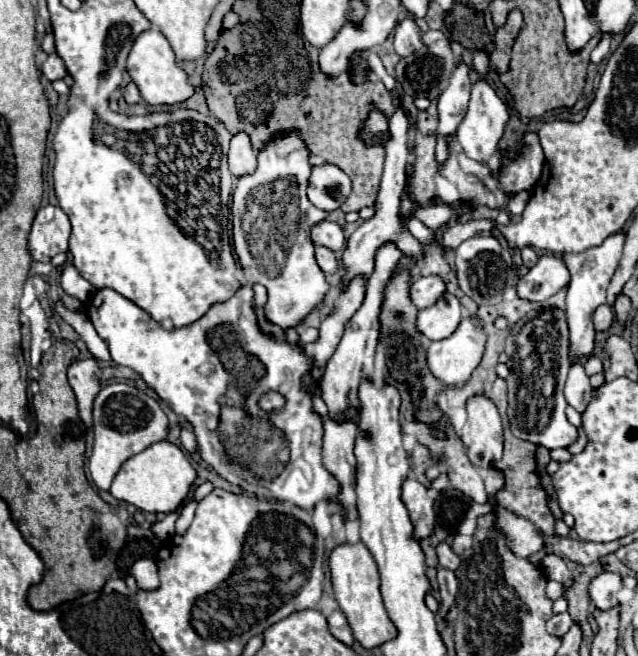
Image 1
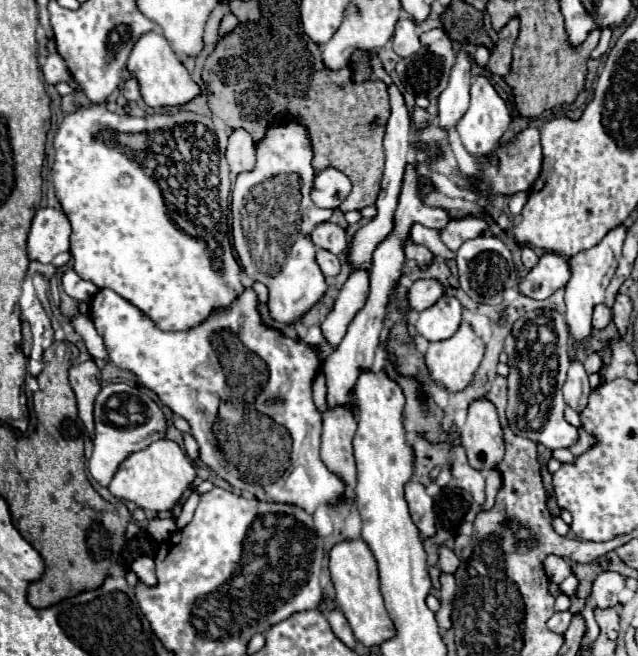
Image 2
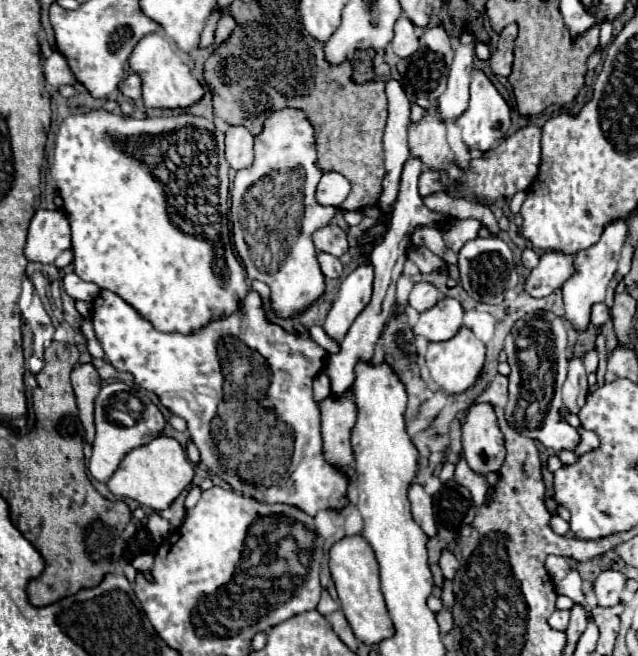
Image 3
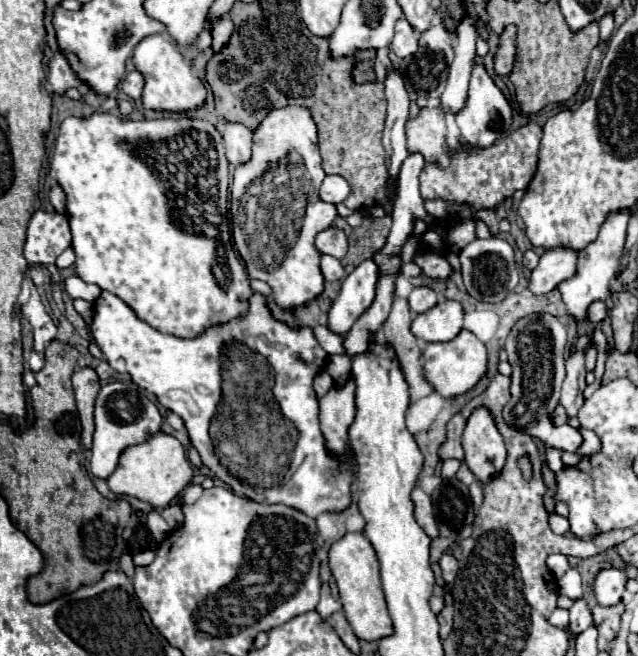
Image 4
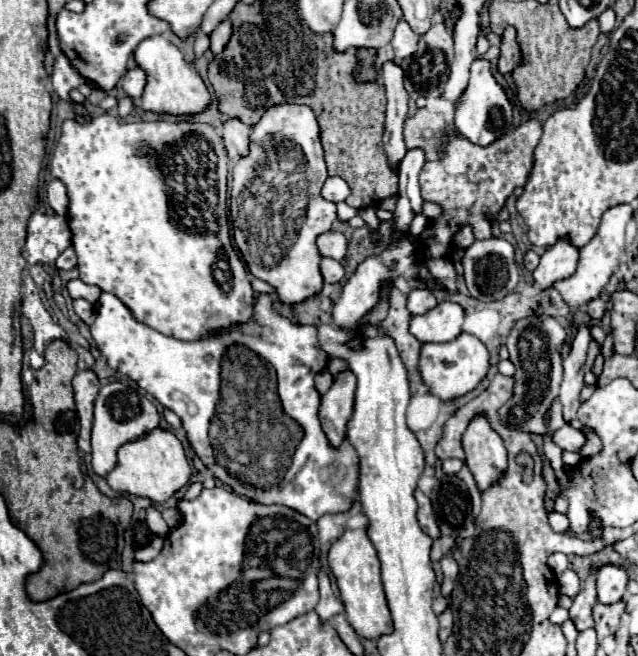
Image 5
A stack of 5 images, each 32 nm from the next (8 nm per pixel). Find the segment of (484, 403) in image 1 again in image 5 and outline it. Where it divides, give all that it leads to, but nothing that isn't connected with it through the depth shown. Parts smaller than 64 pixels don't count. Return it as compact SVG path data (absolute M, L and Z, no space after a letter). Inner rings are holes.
M476 416L462 436L466 466L470 468L480 492L488 490L506 472L508 458L502 438L490 428L484 416Z

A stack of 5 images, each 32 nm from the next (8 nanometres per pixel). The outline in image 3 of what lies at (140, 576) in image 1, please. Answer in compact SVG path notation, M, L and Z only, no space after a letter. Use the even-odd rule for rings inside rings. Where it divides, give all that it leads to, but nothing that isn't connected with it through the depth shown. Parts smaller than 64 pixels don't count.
M146 552L146 554L140 554L140 556L136 556L136 560L132 560L134 568L136 568L136 570L140 570L146 578L150 578L148 570L150 570L152 562L154 562L154 554L148 554L148 552Z

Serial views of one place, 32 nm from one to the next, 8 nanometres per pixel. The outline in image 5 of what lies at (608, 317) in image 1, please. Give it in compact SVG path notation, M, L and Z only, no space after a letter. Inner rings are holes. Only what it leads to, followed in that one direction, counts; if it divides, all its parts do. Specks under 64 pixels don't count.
M596 298L596 300L588 302L588 314L590 314L590 318L598 320L598 318L602 318L604 312L606 312L606 302L602 298Z

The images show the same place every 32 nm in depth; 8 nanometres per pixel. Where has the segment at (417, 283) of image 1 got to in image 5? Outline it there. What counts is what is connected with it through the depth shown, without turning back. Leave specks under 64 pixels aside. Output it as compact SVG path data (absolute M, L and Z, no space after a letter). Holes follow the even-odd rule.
M416 288L408 294L408 312L412 316L420 316L420 314L432 310L436 304L438 302L436 302L432 290L428 290L428 288Z

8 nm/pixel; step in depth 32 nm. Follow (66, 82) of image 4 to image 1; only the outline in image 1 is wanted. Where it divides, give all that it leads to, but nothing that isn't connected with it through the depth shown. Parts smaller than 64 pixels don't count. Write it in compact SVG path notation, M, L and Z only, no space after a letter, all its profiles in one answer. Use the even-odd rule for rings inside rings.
M48 54L46 62L42 64L42 74L54 82L54 80L64 80L68 76L68 70L64 68L64 60L60 60L58 54Z

